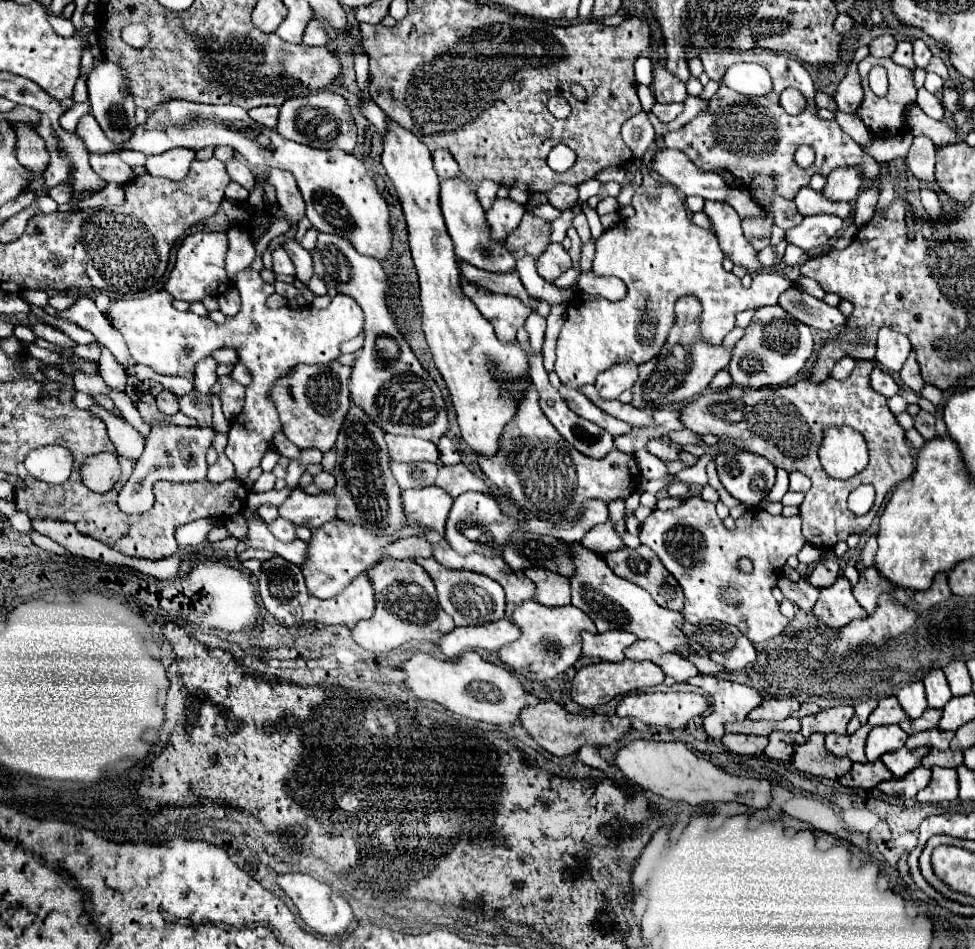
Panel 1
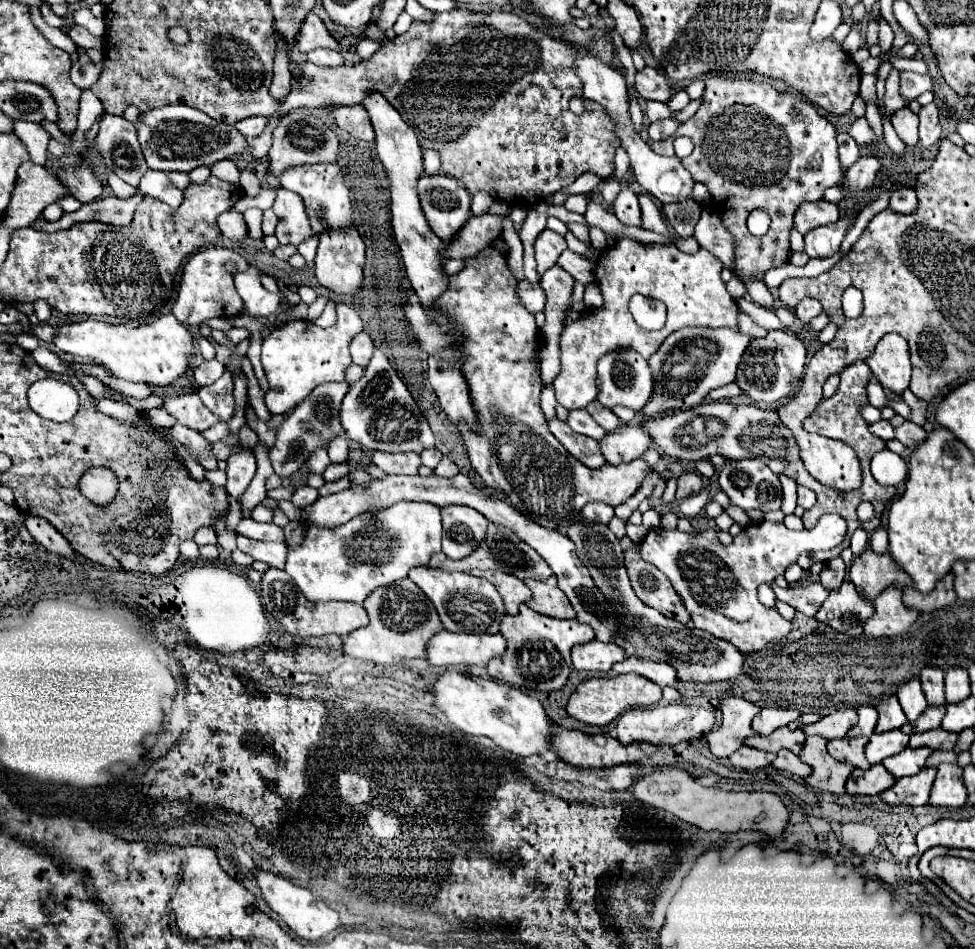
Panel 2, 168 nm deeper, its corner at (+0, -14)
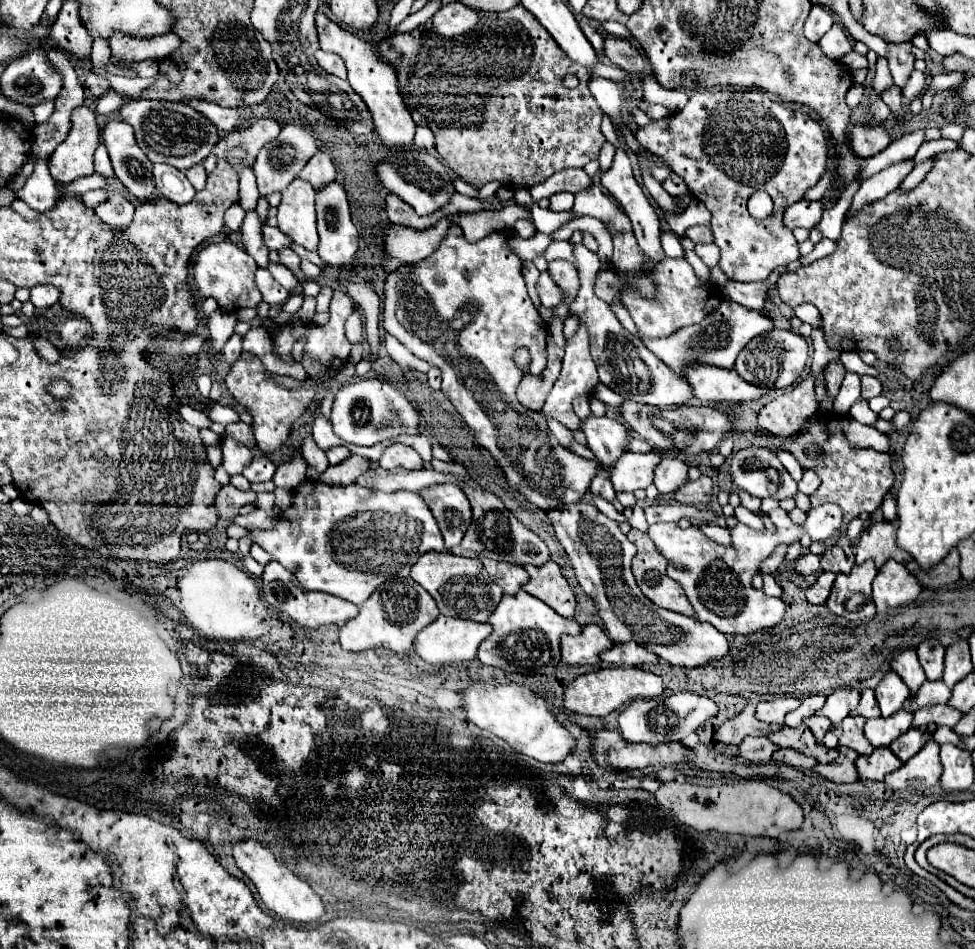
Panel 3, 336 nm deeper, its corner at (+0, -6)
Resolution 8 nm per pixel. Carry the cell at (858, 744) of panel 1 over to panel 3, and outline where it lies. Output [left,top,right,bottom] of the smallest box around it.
[823,715,873,755]

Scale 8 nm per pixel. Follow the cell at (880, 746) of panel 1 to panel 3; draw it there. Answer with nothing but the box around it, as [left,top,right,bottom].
[865,709,913,747]

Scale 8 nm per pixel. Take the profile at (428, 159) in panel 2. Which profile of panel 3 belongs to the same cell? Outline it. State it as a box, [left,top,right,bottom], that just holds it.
[413,125,435,149]

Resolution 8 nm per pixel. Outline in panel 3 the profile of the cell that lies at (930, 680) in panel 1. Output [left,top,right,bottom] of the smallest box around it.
[917,639,945,681]

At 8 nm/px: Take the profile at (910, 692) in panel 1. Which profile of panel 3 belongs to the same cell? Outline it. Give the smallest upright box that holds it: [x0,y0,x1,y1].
[891,649,927,691]

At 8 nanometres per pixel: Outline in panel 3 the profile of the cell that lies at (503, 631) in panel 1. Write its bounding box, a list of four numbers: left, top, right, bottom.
[413,615,491,665]

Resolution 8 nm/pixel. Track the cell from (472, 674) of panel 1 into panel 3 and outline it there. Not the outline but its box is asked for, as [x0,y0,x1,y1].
[463,683,575,763]

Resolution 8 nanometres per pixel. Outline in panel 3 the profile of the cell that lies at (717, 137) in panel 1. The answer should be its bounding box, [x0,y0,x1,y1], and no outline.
[635,91,827,281]

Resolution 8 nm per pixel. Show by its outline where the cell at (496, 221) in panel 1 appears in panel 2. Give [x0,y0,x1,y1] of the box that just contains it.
[443,213,503,259]

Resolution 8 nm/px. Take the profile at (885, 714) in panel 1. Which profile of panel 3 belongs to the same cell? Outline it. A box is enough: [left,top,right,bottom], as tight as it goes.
[875,671,909,717]

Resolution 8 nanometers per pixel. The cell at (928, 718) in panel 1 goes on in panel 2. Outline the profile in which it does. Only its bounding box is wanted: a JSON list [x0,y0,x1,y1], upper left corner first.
[913,707,945,733]

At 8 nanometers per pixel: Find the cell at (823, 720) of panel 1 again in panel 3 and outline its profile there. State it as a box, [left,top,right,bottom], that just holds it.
[817,687,861,723]

